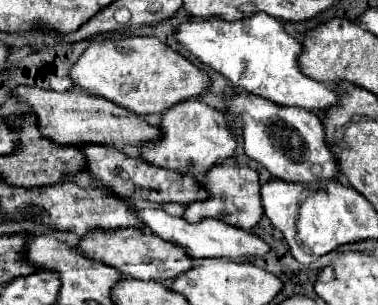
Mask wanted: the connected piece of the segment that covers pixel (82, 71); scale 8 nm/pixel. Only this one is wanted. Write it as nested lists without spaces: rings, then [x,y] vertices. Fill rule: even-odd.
[[[130,36],[126,40],[92,40],[90,48],[80,56],[80,60],[72,66],[70,72],[76,88],[86,90],[88,94],[102,96],[106,100],[112,100],[114,104],[142,116],[142,114],[164,114],[168,108],[188,100],[198,98],[210,88],[210,78],[200,68],[196,68],[188,58],[172,50],[168,44],[160,42],[158,38],[146,38],[146,36]]]

